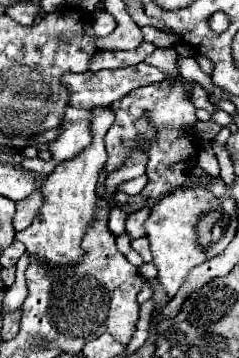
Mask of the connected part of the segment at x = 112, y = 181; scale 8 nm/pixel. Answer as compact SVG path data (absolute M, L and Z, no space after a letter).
M141 152L131 154L129 160L117 172L113 172L113 174L107 176L107 180L105 180L107 190L109 192L115 192L117 184L121 184L125 180L131 180L131 178L137 178L137 176L143 176L145 174L145 164L147 164L145 154L141 154Z

